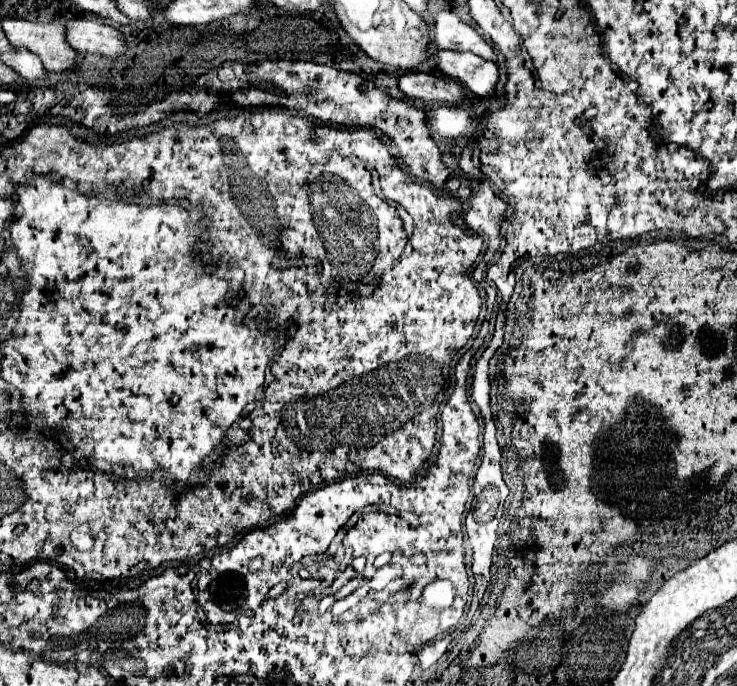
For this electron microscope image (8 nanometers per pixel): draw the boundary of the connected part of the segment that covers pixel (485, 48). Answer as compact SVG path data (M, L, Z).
M443 10L437 14L433 26L433 44L445 50L459 50L459 52L473 52L487 60L497 60L493 48L475 32L471 26L461 22L451 10Z

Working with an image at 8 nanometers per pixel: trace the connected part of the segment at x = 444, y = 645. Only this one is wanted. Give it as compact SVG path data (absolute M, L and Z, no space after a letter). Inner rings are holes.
M445 636L445 638L441 638L441 640L431 642L431 644L425 646L423 650L415 652L415 656L417 656L417 660L419 660L419 666L421 666L423 670L427 670L431 664L435 664L437 660L441 660L441 658L445 656L445 652L449 650L451 642L453 642L453 636Z

